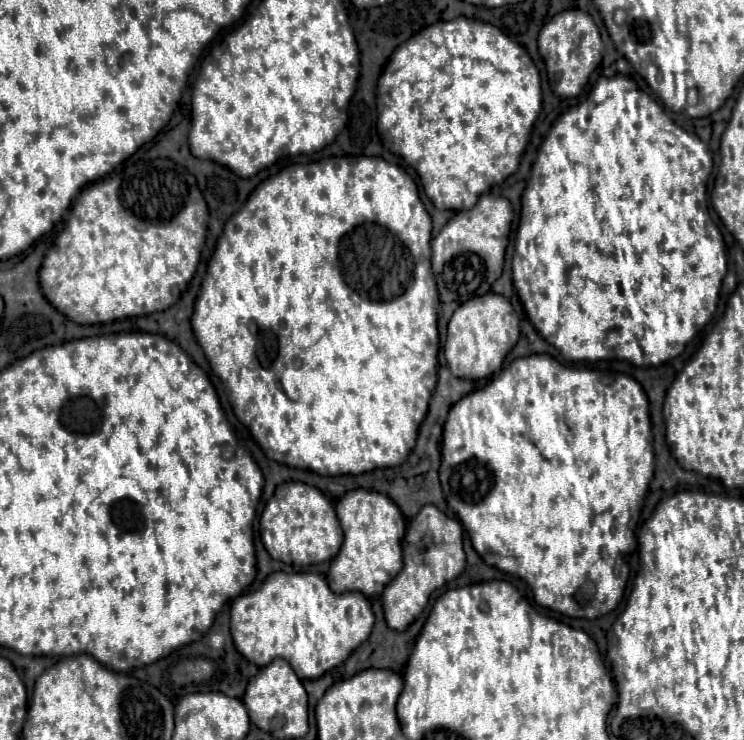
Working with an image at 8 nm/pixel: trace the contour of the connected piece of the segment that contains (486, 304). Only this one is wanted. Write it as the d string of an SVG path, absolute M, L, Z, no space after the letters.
M488 292L480 298L472 298L458 306L448 322L448 338L444 344L448 368L458 378L488 378L502 368L506 354L516 345L519 337L518 316L512 304L502 294Z

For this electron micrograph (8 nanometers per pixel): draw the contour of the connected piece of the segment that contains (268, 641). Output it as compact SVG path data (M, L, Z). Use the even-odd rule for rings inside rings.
M272 572L258 590L234 598L230 612L232 638L246 660L266 666L274 658L284 658L298 678L310 680L340 666L368 638L372 626L374 612L364 594L336 594L316 572Z

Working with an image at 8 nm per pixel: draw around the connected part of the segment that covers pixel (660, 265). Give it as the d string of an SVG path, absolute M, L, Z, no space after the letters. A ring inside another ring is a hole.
M616 74L596 82L588 98L562 114L546 134L538 156L532 164L530 180L522 196L522 212L516 236L516 252L512 258L512 280L518 296L526 308L530 322L544 336L544 340L556 346L566 360L628 360L636 366L658 366L676 358L684 346L696 336L696 332L710 320L718 304L718 292L727 273L726 246L718 228L706 228L708 204L706 204L706 180L712 172L712 156L708 144L696 134L688 134L676 126L664 110L628 76Z

